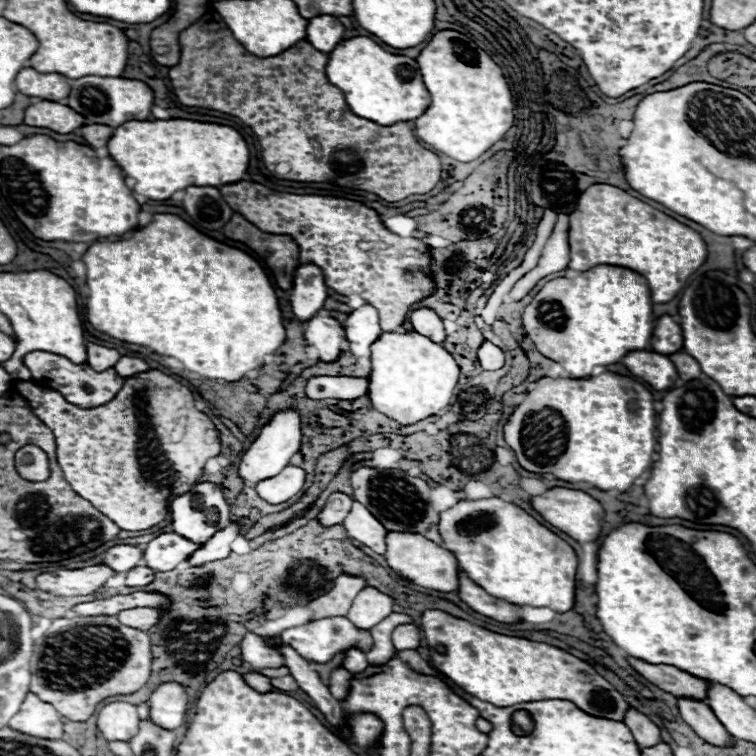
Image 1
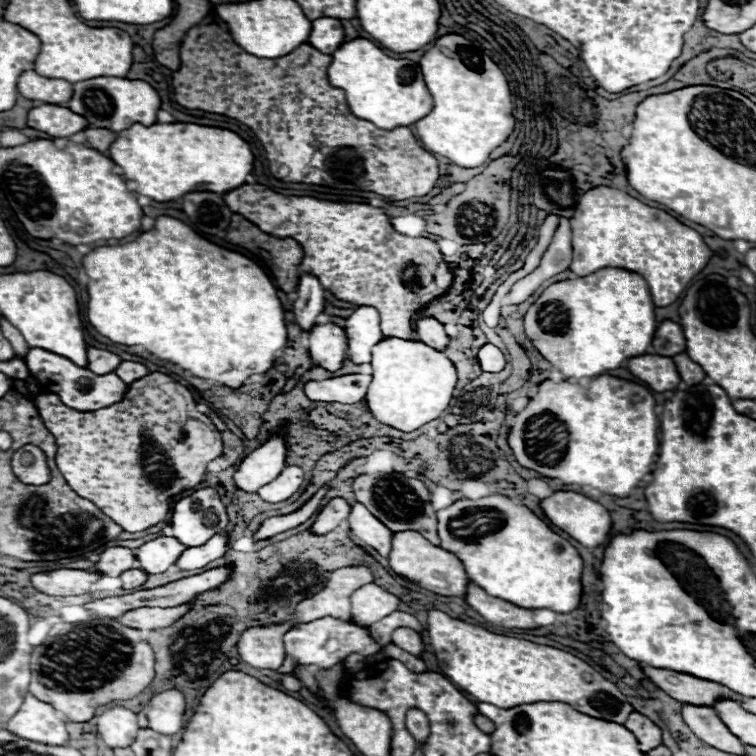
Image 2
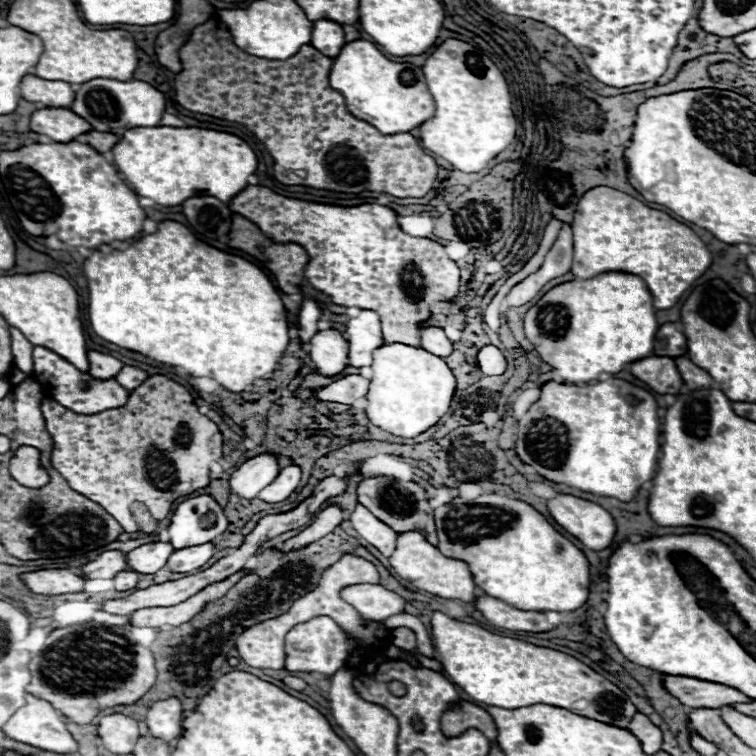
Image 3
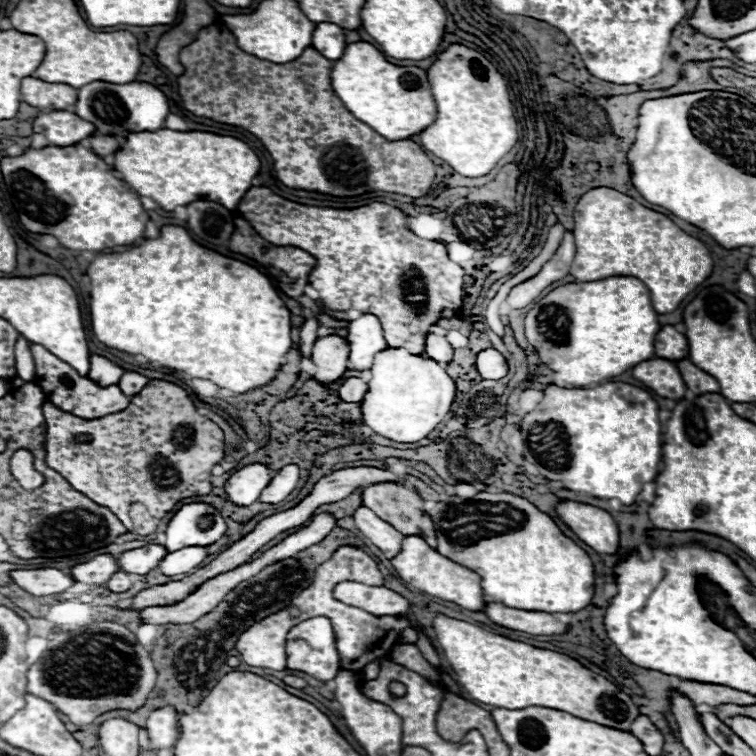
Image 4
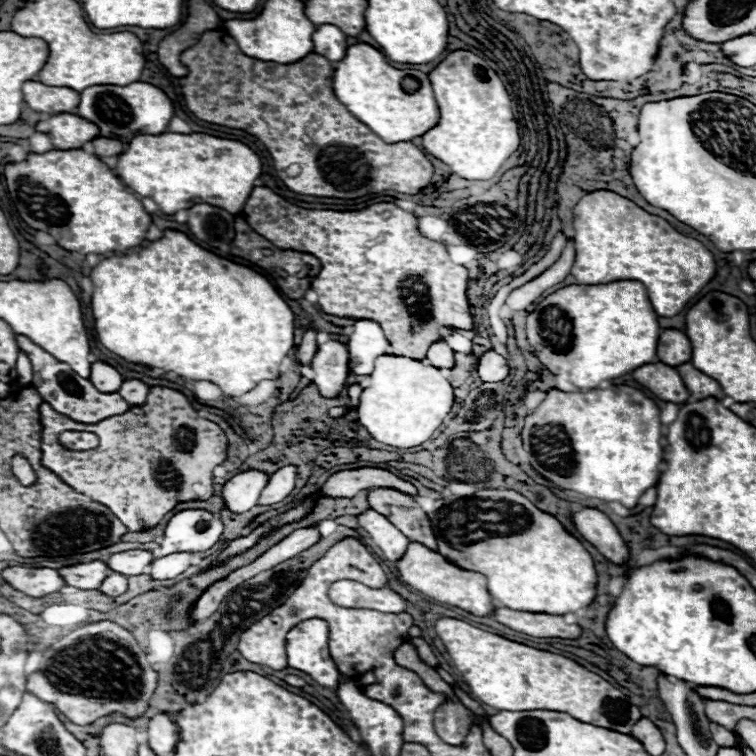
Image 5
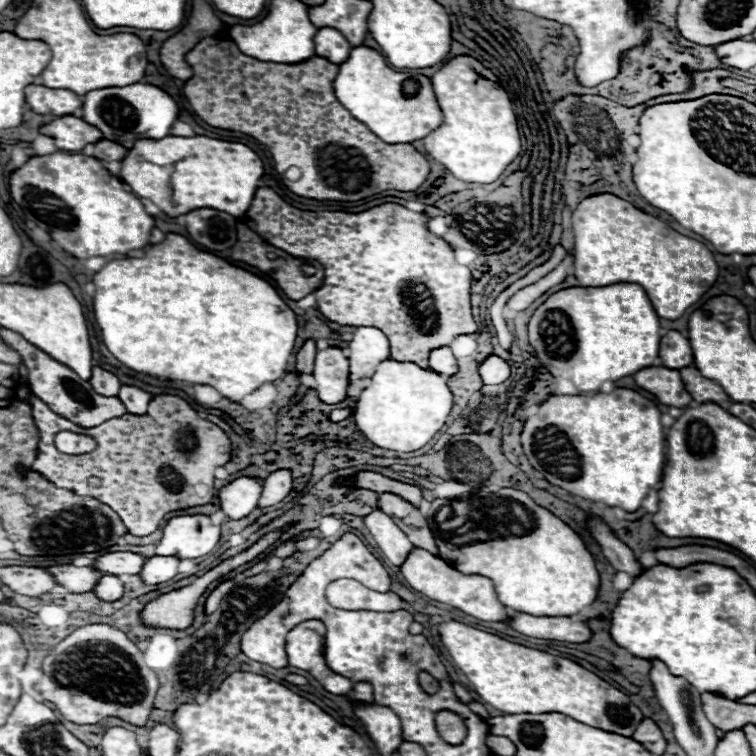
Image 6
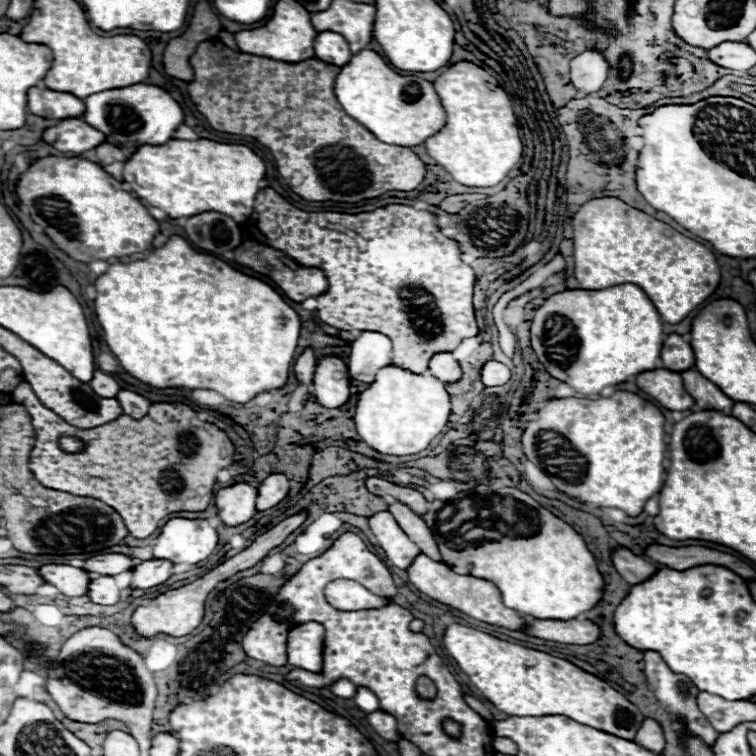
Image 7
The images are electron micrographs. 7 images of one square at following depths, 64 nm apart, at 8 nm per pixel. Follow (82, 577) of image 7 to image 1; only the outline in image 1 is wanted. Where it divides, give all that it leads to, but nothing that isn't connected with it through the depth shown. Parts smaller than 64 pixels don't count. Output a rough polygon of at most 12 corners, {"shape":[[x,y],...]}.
{"shape":[[144,546],[106,550],[104,564],[128,572],[144,562]]}

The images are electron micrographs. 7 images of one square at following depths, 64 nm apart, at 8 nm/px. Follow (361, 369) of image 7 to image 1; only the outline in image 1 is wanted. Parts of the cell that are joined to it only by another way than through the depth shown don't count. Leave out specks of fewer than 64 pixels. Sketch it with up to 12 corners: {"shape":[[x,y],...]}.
{"shape":[[366,304],[344,322],[348,348],[370,358],[382,334],[378,312]]}

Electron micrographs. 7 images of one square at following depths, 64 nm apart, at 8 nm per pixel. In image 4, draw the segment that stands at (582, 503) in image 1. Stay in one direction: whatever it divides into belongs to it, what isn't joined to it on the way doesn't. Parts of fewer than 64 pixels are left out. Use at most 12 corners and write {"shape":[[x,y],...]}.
{"shape":[[560,500],[556,514],[598,554],[616,554],[606,510]]}

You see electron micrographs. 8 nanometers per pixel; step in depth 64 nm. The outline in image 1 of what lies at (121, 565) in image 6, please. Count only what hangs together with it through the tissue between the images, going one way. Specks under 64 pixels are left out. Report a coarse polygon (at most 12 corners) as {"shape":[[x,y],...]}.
{"shape":[[166,532],[146,544],[144,564],[174,570],[200,544]]}

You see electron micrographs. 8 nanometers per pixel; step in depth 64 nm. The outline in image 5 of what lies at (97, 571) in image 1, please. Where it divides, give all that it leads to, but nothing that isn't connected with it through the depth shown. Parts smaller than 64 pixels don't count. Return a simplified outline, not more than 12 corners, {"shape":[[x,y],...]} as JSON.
{"shape":[[54,568],[2,570],[16,590],[40,598],[66,582]]}

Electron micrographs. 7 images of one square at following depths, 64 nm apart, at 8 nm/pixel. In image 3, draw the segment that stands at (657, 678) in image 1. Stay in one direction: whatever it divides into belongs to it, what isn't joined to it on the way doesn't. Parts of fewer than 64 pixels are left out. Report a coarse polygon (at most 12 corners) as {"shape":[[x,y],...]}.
{"shape":[[686,676],[662,686],[688,708],[750,702],[746,694]]}

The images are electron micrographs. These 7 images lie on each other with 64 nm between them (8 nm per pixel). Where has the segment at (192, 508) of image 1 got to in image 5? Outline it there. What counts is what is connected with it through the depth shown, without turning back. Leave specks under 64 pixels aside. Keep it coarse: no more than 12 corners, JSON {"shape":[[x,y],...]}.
{"shape":[[202,508],[168,520],[158,556],[208,550],[224,524]]}

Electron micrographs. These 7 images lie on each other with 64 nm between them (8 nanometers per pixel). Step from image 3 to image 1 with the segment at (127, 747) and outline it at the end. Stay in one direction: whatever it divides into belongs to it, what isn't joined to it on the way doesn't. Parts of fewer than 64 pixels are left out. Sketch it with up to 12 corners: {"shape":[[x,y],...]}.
{"shape":[[114,700],[98,712],[106,740],[138,732],[138,712],[130,702]]}

